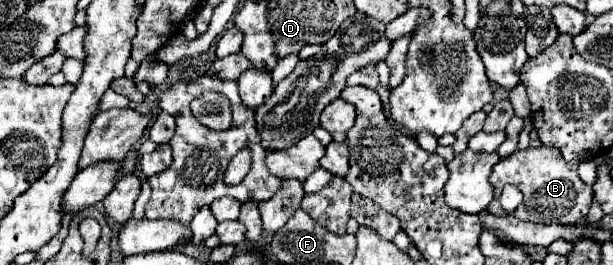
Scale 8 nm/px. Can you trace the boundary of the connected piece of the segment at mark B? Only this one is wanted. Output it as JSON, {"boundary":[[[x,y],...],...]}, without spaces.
{"boundary":[[[538,147],[538,149],[524,149],[524,151],[514,151],[506,159],[500,159],[500,163],[494,165],[494,171],[490,175],[490,183],[494,187],[494,199],[488,205],[488,211],[494,215],[504,215],[506,211],[500,207],[498,197],[502,193],[502,187],[506,183],[516,185],[524,201],[516,207],[514,215],[522,221],[532,221],[532,223],[576,223],[588,213],[588,207],[594,199],[592,187],[586,187],[582,179],[578,177],[576,171],[578,163],[566,163],[562,153],[552,147]]]}

